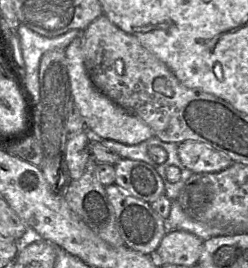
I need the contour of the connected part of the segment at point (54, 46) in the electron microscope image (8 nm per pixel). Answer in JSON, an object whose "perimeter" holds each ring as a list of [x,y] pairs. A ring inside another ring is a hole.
{"perimeter":[[[21,23],[16,29],[24,64],[22,73],[34,103],[39,100],[38,73],[42,55],[52,50],[65,50],[81,32],[83,31],[72,29],[57,37],[48,38],[34,32]]]}

